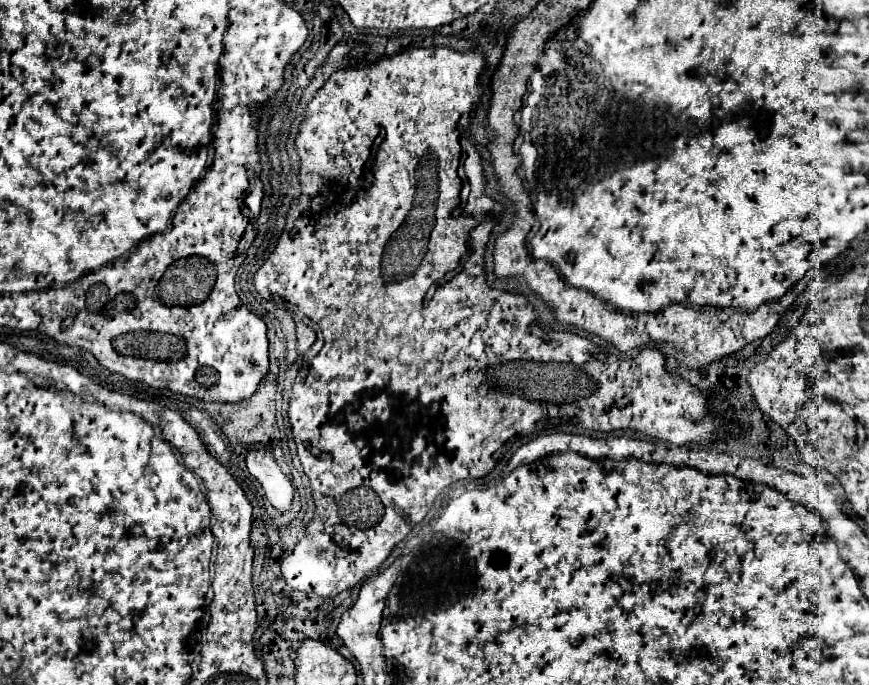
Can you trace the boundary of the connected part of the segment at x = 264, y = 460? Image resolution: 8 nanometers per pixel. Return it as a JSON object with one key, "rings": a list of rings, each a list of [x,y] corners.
{"rings":[[[263,443],[249,445],[247,449],[247,469],[263,485],[267,499],[279,511],[287,511],[293,499],[293,487],[281,467],[277,465],[273,451]]]}

